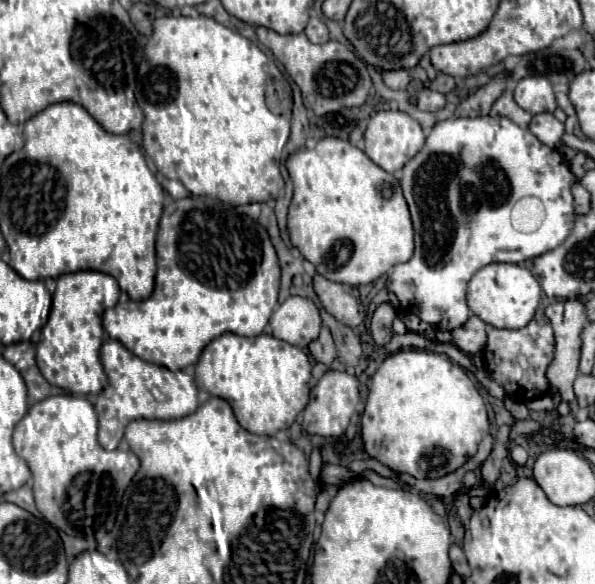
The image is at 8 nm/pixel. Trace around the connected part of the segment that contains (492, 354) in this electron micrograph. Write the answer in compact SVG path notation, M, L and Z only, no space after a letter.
M546 315L534 317L522 329L496 329L488 325L488 345L484 347L484 363L494 381L498 381L510 399L514 401L532 401L548 393L546 367L552 361L554 353L554 335L552 325Z

